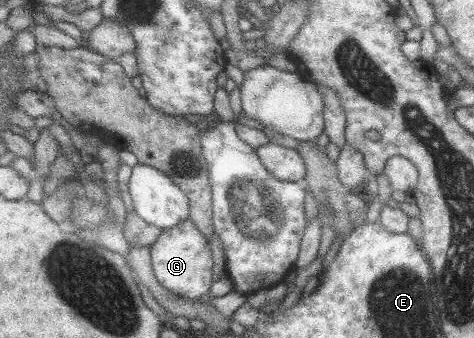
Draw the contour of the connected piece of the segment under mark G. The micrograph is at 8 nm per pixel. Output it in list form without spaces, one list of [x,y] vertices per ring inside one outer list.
[[[189,218],[172,228],[167,228],[158,236],[158,240],[151,244],[151,263],[158,282],[169,291],[192,302],[201,300],[213,304],[228,318],[236,312],[239,300],[236,298],[211,298],[208,294],[212,284],[212,251],[204,233]]]

